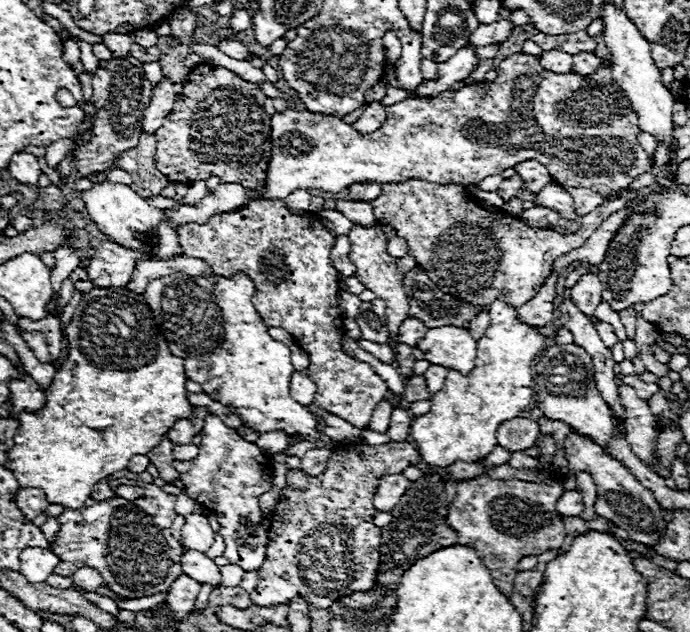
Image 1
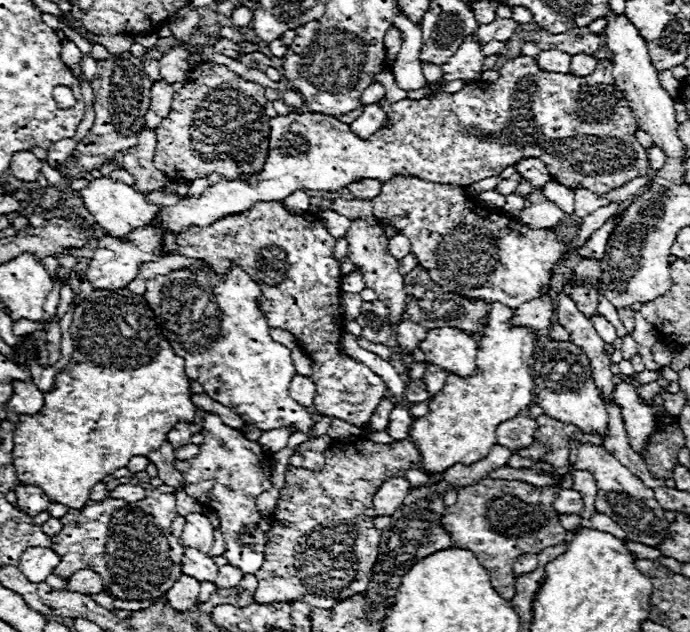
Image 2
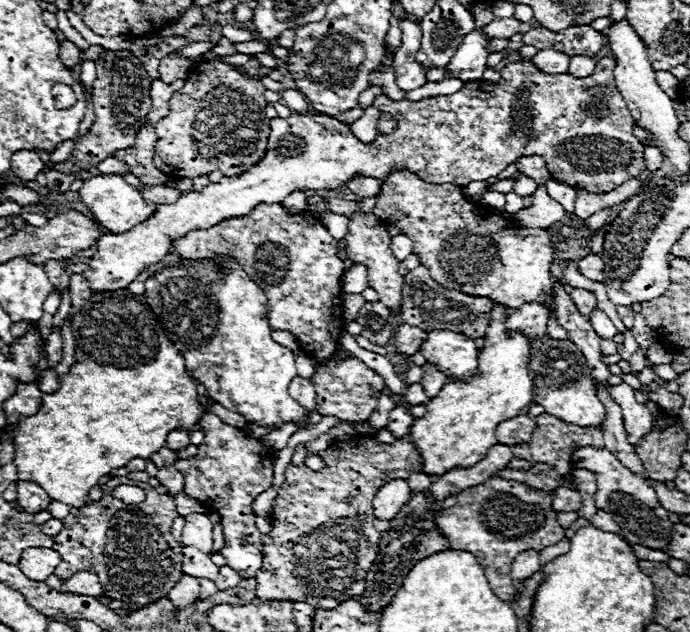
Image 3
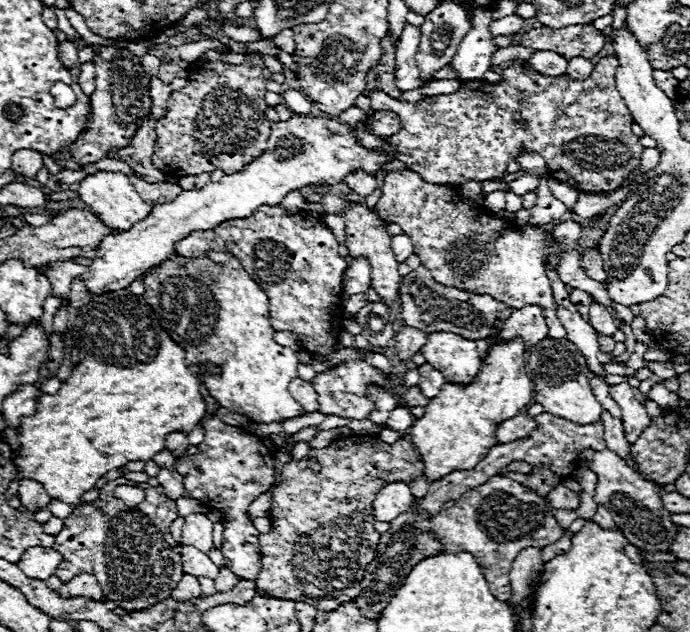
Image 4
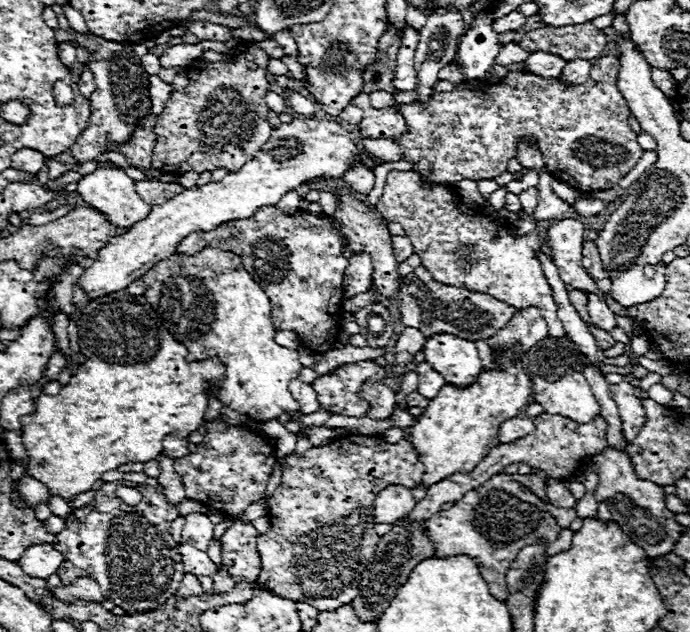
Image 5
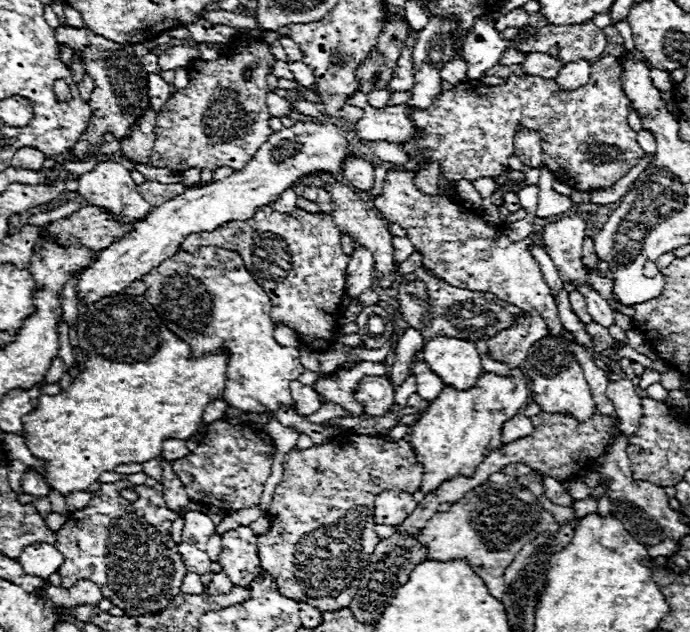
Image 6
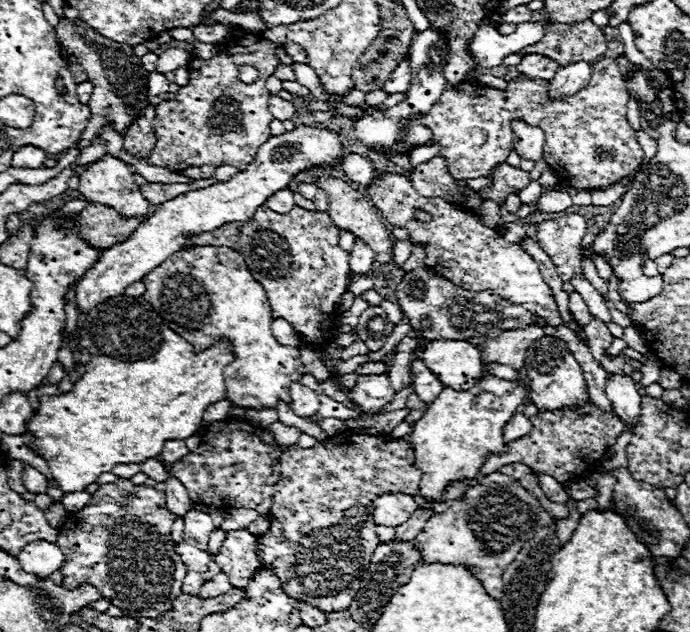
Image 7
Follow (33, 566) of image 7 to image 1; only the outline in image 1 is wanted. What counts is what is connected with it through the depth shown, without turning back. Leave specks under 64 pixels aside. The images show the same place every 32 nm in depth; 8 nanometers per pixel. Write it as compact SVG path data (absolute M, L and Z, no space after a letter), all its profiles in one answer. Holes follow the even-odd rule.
M26 548L20 554L20 574L32 584L46 582L56 564L58 556L48 548Z

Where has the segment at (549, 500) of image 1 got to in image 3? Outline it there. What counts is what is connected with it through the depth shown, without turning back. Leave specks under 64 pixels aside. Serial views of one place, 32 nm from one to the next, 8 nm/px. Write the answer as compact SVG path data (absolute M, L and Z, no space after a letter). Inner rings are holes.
M488 478L486 482L460 492L456 506L446 508L436 518L436 526L448 536L452 550L468 550L476 558L482 558L478 562L486 566L484 570L492 590L502 600L514 598L512 578L508 576L514 558L526 550L540 552L546 546L558 544L566 534L556 520L552 492L540 492L522 482L504 478Z

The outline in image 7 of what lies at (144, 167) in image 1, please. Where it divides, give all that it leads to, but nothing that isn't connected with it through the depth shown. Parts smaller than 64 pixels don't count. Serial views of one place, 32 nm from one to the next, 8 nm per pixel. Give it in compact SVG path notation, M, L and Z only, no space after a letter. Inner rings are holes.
M132 124L132 128L128 128L128 132L126 132L126 136L124 136L124 146L122 146L122 148L124 148L128 154L146 160L146 158L150 156L152 148L154 148L154 138L156 138L154 132L144 134L138 124Z

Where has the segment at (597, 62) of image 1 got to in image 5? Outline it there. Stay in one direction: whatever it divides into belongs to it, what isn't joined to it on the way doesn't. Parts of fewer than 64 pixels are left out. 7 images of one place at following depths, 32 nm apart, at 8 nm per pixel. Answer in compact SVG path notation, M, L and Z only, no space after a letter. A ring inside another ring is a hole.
M572 60L572 62L566 64L566 68L560 74L560 78L570 82L570 84L582 84L584 80L588 80L590 70L592 70L592 62L590 60Z

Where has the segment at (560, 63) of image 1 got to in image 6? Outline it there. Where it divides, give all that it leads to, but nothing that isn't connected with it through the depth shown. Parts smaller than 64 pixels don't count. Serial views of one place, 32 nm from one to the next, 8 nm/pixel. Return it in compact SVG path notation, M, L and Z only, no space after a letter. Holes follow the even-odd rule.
M532 52L526 56L526 60L520 66L522 66L524 74L528 74L528 76L556 78L564 64L560 64L560 60L556 60L554 56L548 56L542 52Z

